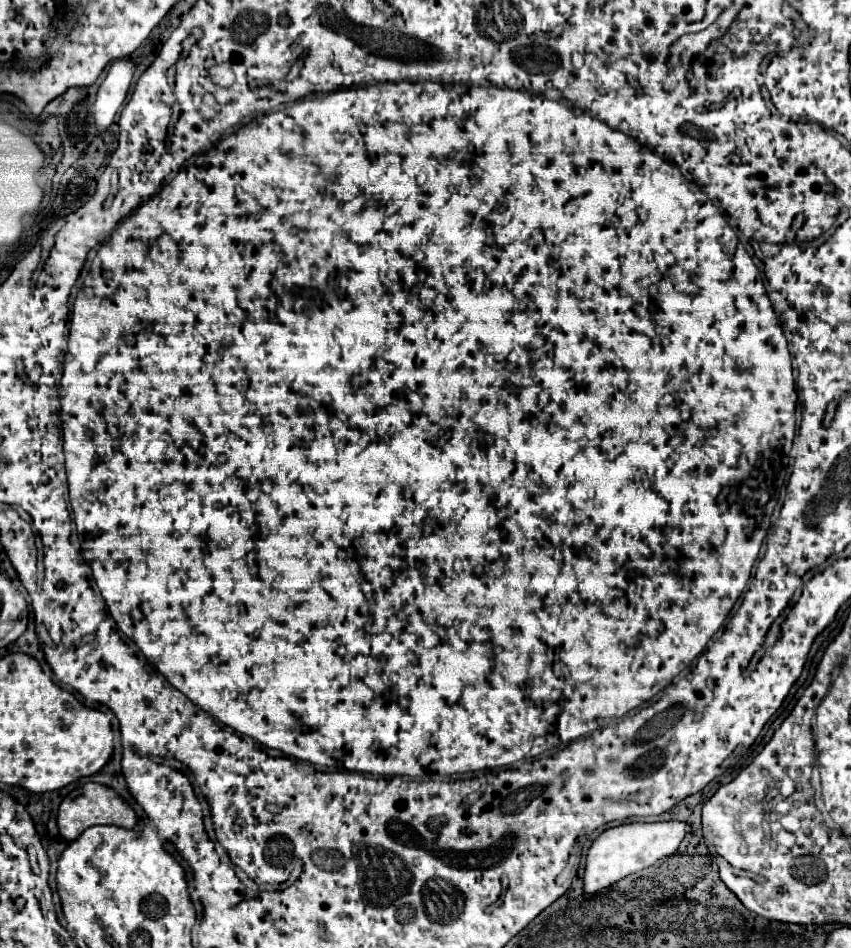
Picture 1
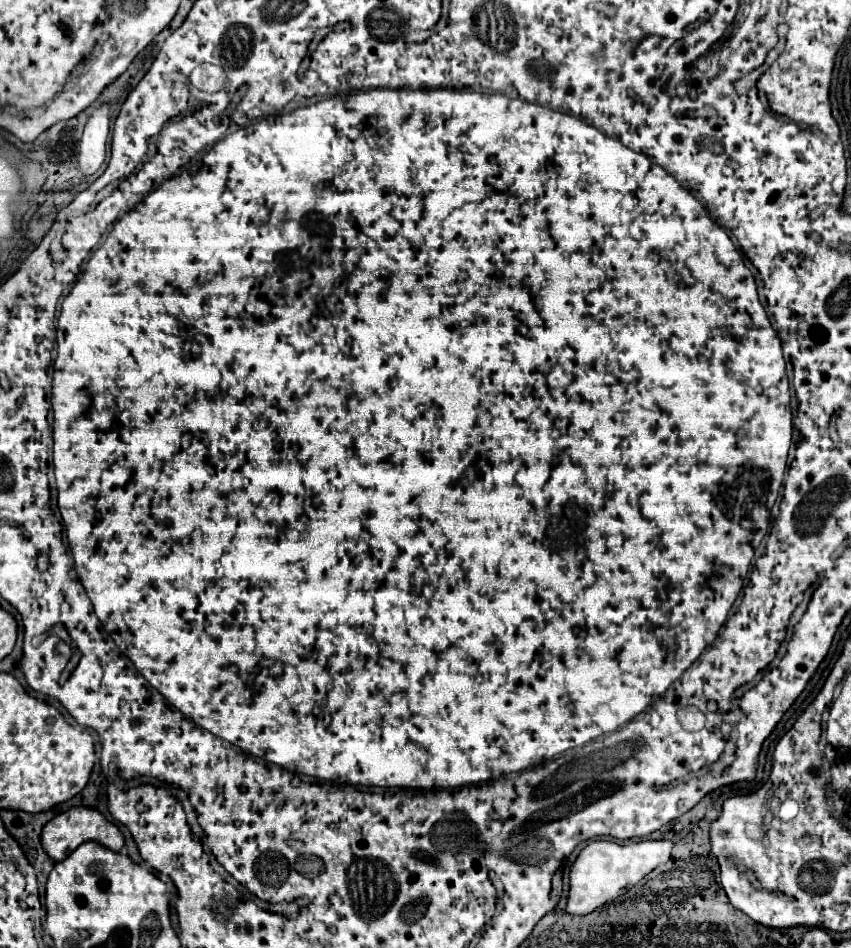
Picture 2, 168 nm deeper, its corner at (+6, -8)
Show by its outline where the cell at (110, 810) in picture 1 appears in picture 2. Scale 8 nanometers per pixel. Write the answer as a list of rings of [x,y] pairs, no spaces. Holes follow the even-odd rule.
[[[86,805],[70,807],[68,811],[56,815],[52,821],[48,821],[44,825],[44,829],[42,829],[42,847],[54,861],[66,859],[80,843],[84,843],[88,839],[98,841],[104,847],[112,849],[112,851],[120,851],[124,847],[124,835],[120,833],[120,829],[112,821],[108,821],[98,809],[86,807]]]

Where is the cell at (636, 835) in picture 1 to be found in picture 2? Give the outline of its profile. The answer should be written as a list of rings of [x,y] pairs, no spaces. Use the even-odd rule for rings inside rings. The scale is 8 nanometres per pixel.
[[[668,839],[638,841],[638,843],[614,843],[614,841],[592,841],[588,843],[570,869],[570,893],[566,911],[570,915],[592,913],[606,901],[616,899],[626,887],[636,885],[658,865],[670,859],[674,843]]]

